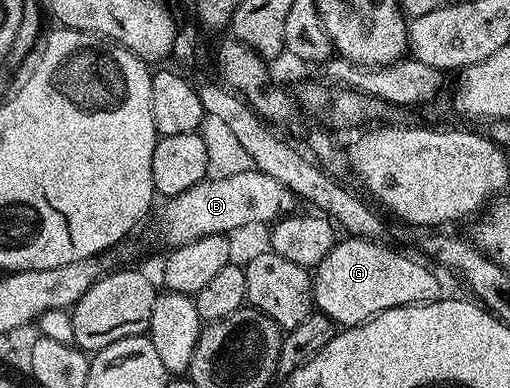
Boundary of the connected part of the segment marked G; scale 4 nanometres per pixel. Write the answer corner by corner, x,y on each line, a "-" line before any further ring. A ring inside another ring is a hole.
345,236
334,241
331,252
315,267
313,304
338,327
357,326
368,318
400,306
418,306
442,297
441,282
424,261
416,262
381,240

